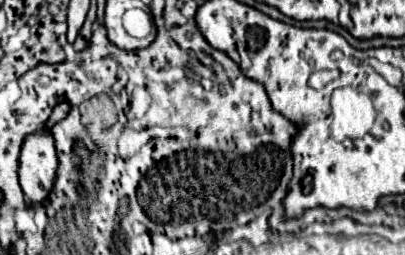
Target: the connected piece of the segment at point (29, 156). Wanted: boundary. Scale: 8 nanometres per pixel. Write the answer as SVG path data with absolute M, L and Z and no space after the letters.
M49 132L31 134L23 142L19 156L19 180L25 196L33 204L47 204L57 180L57 152Z

